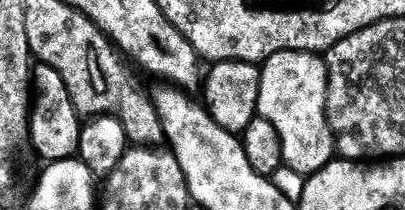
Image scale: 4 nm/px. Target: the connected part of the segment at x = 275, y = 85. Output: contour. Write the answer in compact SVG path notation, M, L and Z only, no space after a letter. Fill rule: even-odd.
M277 51L261 64L258 115L272 123L283 147L282 162L303 177L315 175L336 159L336 136L326 116L330 68L321 54Z

